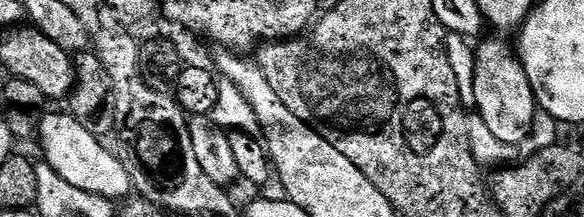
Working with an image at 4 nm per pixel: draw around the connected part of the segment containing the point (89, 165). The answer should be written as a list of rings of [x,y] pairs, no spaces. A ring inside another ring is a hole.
[[[64,113],[64,115],[44,114],[43,122],[39,125],[37,139],[43,142],[43,156],[50,167],[69,185],[77,189],[85,189],[85,193],[97,193],[101,197],[112,201],[120,201],[127,194],[132,194],[131,178],[129,173],[125,173],[125,165],[116,159],[110,150],[107,151],[98,143],[96,132],[85,129],[74,115]]]

